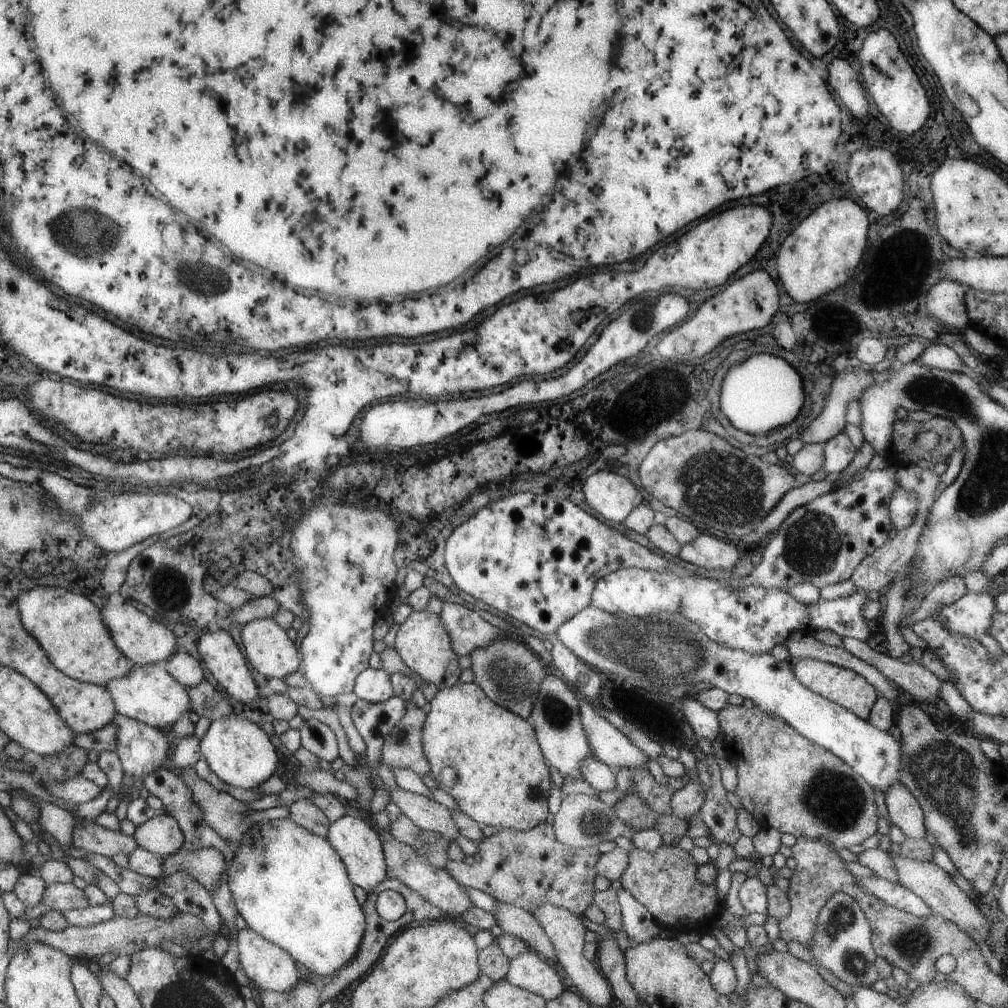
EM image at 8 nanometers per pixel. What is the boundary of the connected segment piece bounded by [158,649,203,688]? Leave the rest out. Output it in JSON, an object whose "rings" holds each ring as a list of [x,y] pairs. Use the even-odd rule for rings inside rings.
{"rings":[[[177,649],[169,660],[161,660],[158,665],[185,688],[191,688],[203,680],[203,670],[199,661],[181,649]]]}

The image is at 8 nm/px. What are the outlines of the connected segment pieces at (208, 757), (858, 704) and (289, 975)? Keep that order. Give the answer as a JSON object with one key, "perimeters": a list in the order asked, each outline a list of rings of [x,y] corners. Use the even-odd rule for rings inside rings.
{"perimeters":[[[[233,712],[227,718],[211,721],[205,734],[200,738],[199,748],[211,772],[221,782],[243,790],[256,789],[280,768],[277,763],[277,752],[267,734],[254,722],[239,718]]],[[[800,658],[791,661],[793,674],[803,686],[809,688],[811,692],[815,692],[815,694],[819,694],[819,696],[842,706],[845,710],[853,712],[857,718],[868,720],[869,713],[873,708],[873,703],[877,700],[877,696],[879,696],[879,692],[863,676],[855,674],[853,670],[847,670],[815,659]]],[[[249,927],[238,930],[236,944],[238,964],[241,966],[241,970],[249,978],[250,983],[255,984],[260,991],[273,990],[273,992],[285,994],[285,992],[289,992],[297,984],[299,974],[294,960],[283,948],[279,948],[277,944],[265,940],[263,936],[259,936],[257,932],[253,932],[253,929]]]]}

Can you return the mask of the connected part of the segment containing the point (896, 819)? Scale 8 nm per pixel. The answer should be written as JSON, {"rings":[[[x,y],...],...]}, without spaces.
{"rings":[[[898,779],[885,792],[884,803],[890,823],[897,826],[907,838],[925,838],[926,828],[921,807]]]}

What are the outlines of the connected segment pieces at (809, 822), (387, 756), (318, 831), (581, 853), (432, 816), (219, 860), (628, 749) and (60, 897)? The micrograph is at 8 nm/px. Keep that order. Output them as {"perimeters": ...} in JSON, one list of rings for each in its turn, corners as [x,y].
{"perimeters":[[[[727,705],[717,712],[719,728],[726,746],[726,756],[737,770],[737,787],[734,794],[741,806],[761,825],[809,839],[825,838],[835,848],[861,844],[877,832],[878,813],[873,802],[873,789],[859,774],[851,770],[829,750],[809,742],[797,734],[781,718],[761,712],[757,706]]],[[[405,701],[405,712],[385,736],[381,762],[391,768],[407,768],[421,777],[430,772],[429,762],[422,751],[421,732],[426,714],[413,701]]],[[[300,798],[286,809],[288,810],[288,817],[295,824],[303,826],[305,830],[309,830],[309,832],[313,832],[313,834],[319,835],[321,838],[327,838],[330,822],[327,821],[325,814],[311,800]]],[[[543,822],[526,831],[513,829],[500,829],[495,834],[485,837],[478,842],[479,862],[470,866],[463,861],[445,862],[444,869],[447,874],[464,888],[475,888],[492,896],[498,902],[505,902],[531,913],[539,904],[551,904],[567,908],[574,915],[583,915],[583,908],[592,903],[593,878],[597,875],[595,864],[599,860],[600,852],[597,846],[573,848],[567,846],[554,836],[553,826]]],[[[397,788],[391,790],[390,801],[420,830],[439,832],[445,840],[455,840],[459,835],[451,811],[431,797]]],[[[213,847],[199,848],[193,852],[179,849],[162,861],[161,870],[164,874],[160,878],[179,870],[187,872],[211,896],[213,888],[219,884],[221,872],[225,872],[225,855]]],[[[586,699],[578,701],[583,732],[591,747],[592,755],[612,770],[635,768],[645,770],[646,755],[631,744],[617,728],[601,717],[593,704]]],[[[49,883],[45,885],[41,904],[49,910],[61,911],[88,907],[87,898],[81,889],[72,883]]]]}

